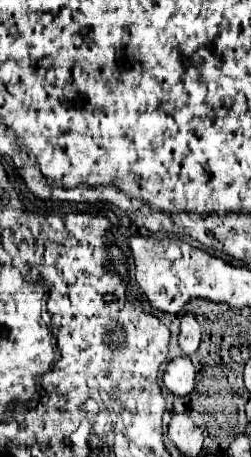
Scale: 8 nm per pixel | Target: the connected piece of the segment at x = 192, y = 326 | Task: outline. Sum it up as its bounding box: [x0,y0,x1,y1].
[179,313,201,355]

